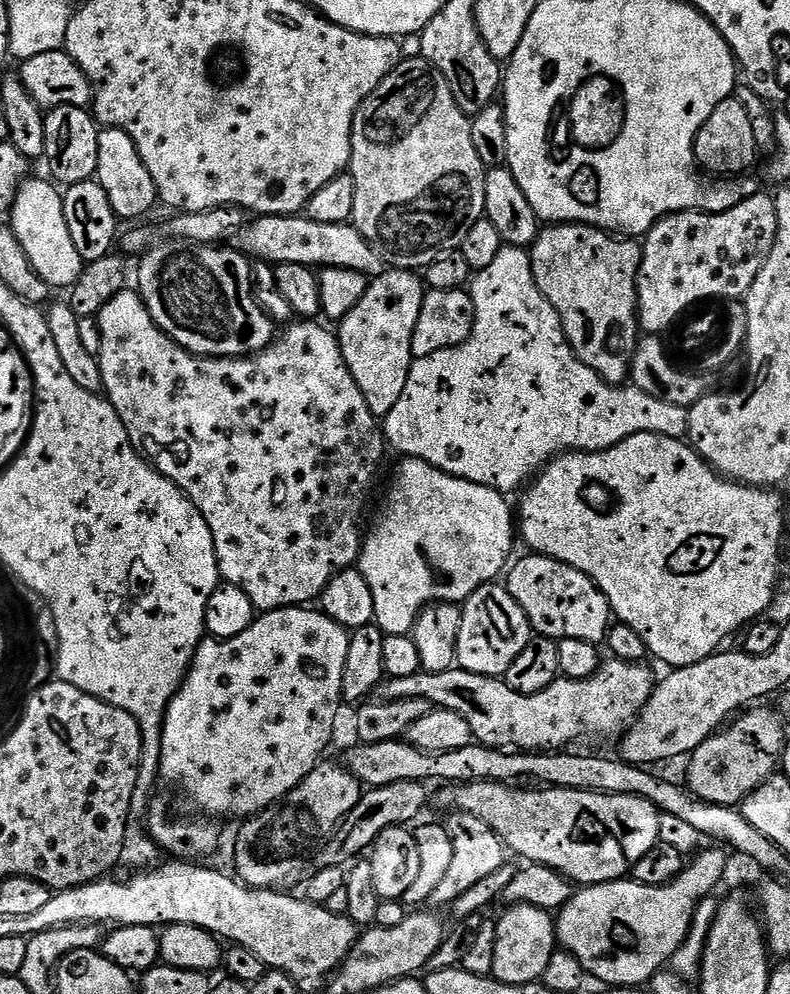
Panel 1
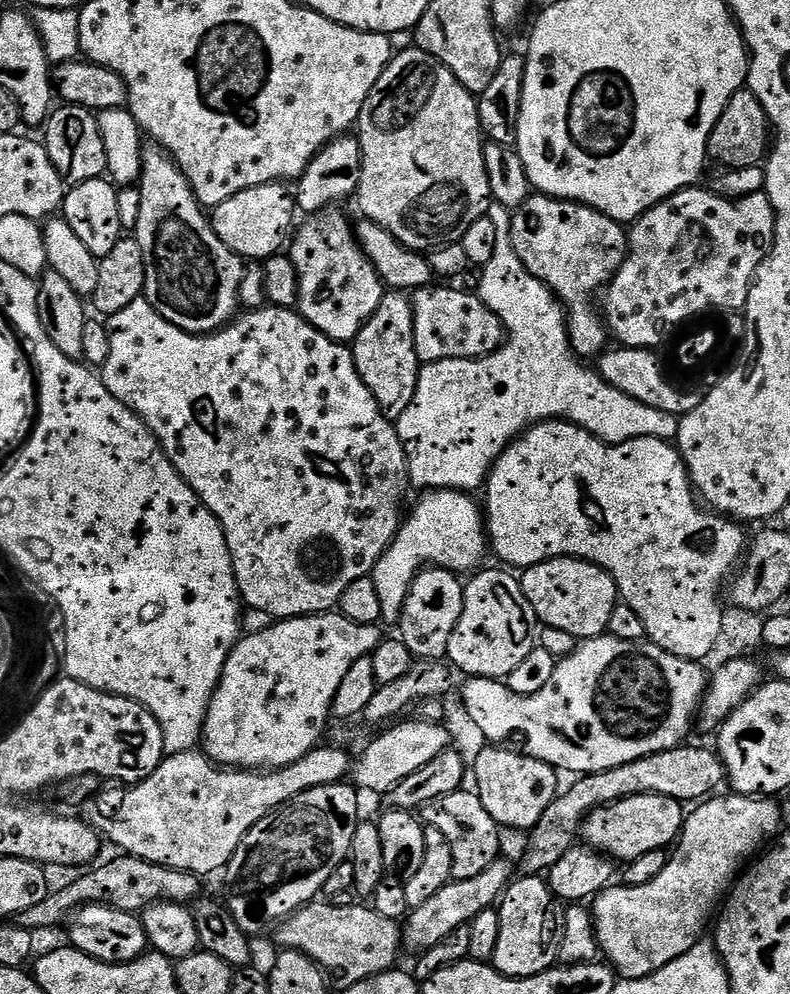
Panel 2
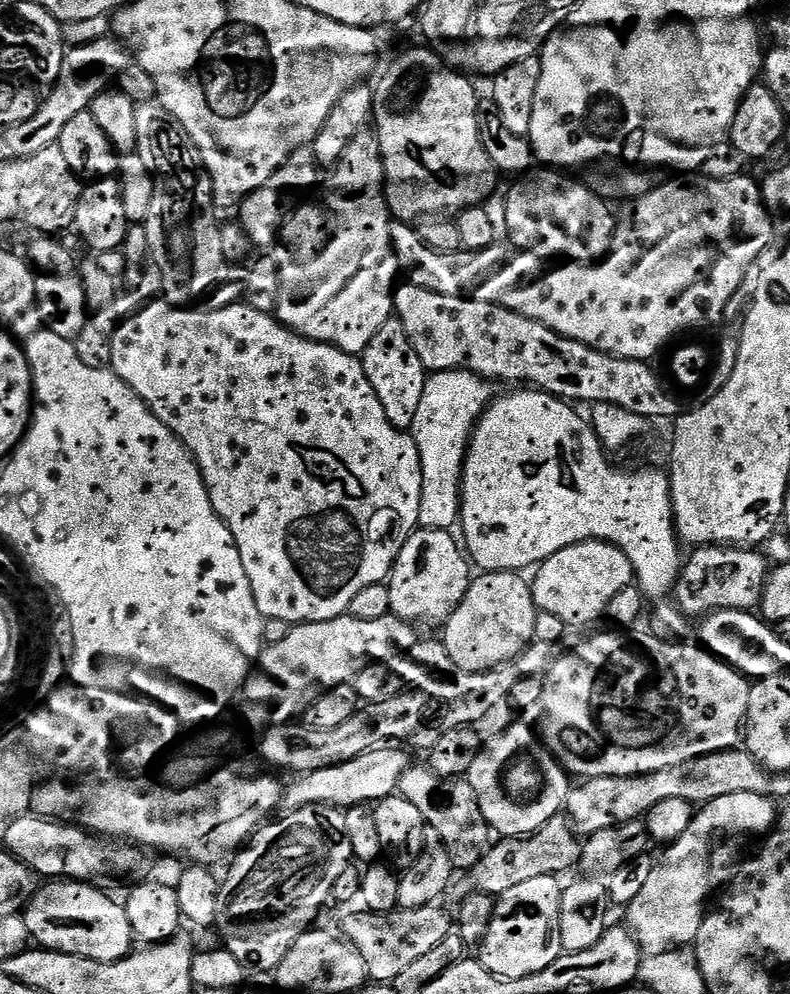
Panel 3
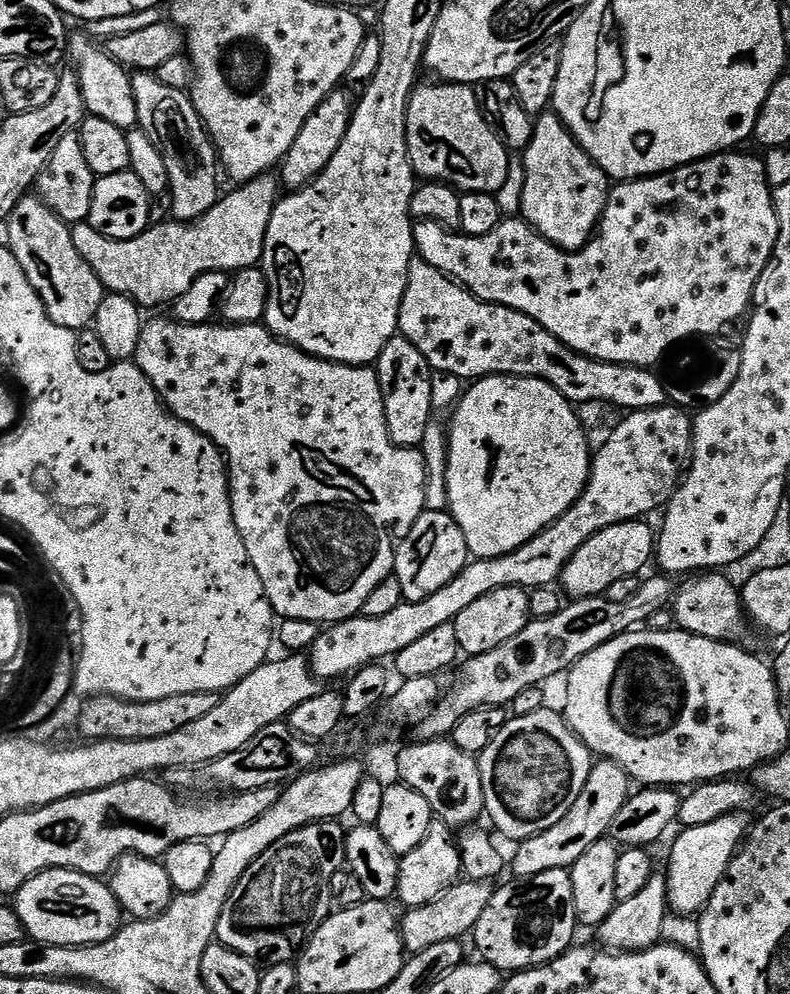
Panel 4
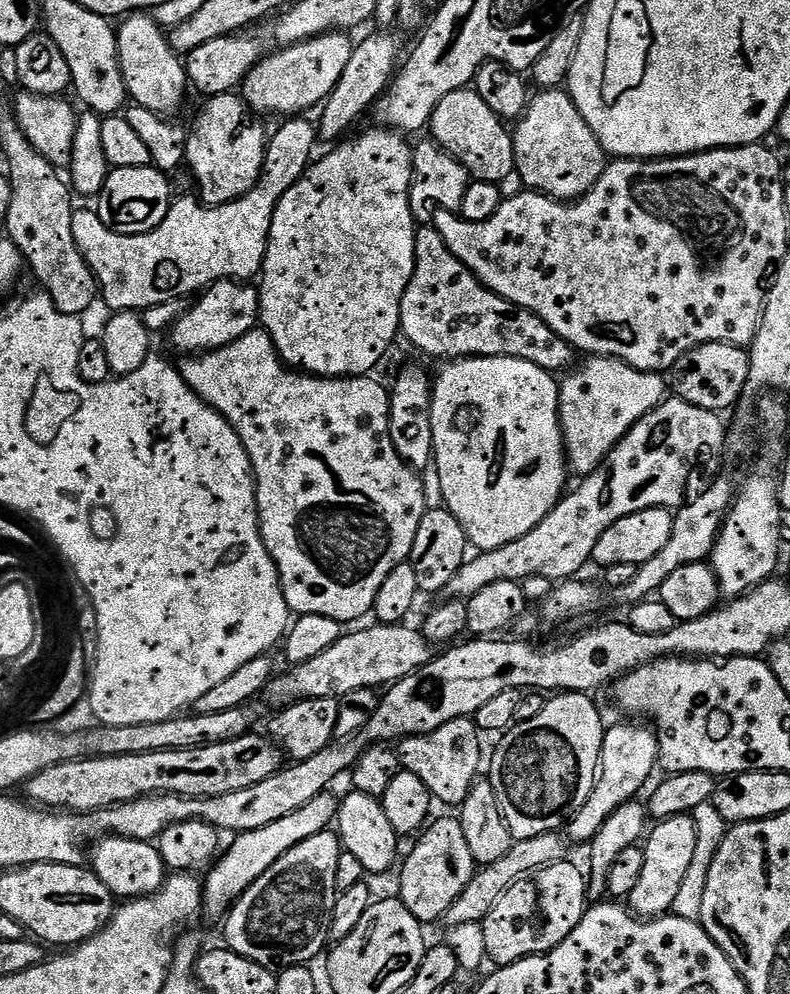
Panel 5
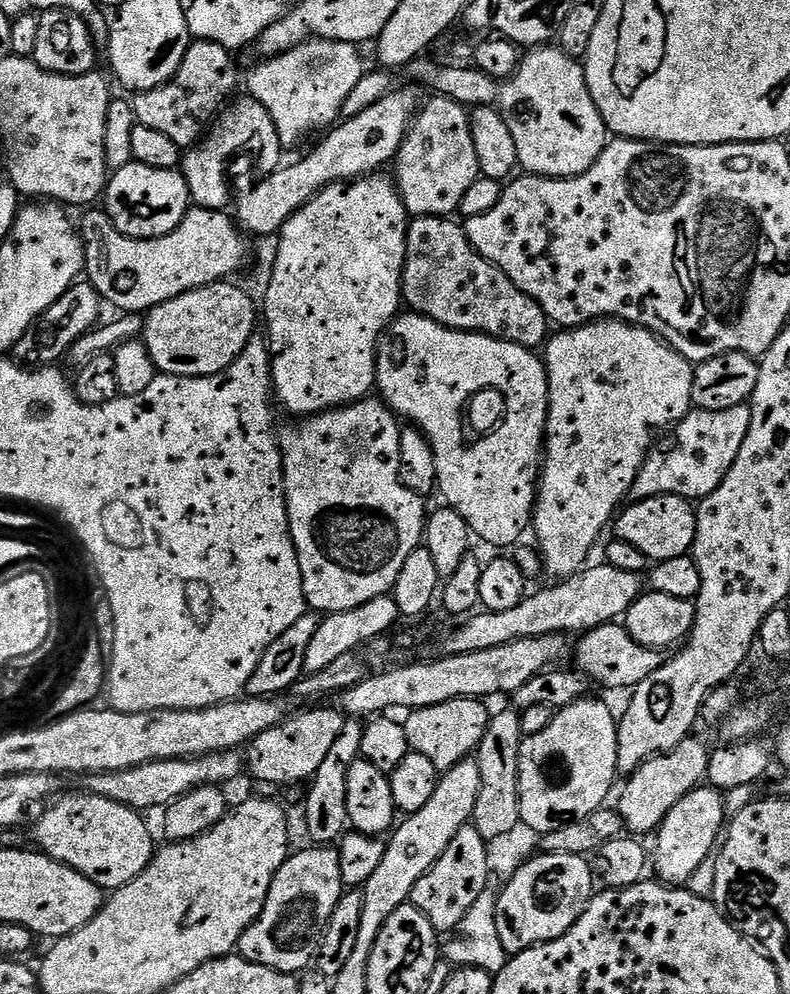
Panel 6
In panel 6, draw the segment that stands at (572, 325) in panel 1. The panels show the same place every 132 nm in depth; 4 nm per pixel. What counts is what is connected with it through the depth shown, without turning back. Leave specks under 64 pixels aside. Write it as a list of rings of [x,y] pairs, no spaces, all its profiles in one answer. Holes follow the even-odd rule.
[[[559,46],[533,48],[521,59],[515,76],[503,81],[499,88],[494,104],[506,126],[510,126],[518,150],[516,162],[525,173],[545,176],[547,180],[573,180],[598,162],[602,150],[610,142],[610,133],[598,106],[594,106],[594,98],[590,98],[584,65],[577,57],[565,55]]]

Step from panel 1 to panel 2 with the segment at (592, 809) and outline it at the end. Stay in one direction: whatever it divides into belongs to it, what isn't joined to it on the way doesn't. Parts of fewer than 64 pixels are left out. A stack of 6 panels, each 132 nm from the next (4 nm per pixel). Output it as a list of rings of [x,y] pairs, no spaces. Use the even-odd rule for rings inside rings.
[[[631,796],[603,808],[595,808],[580,825],[579,835],[587,847],[607,854],[613,861],[627,862],[650,854],[650,850],[667,849],[675,845],[684,828],[686,808],[669,796]]]

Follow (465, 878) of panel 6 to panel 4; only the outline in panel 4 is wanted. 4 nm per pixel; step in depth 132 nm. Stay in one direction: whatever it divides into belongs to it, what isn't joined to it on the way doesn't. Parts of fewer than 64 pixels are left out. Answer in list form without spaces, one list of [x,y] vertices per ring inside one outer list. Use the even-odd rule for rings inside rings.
[[[436,818],[433,819],[426,838],[422,838],[418,846],[403,853],[395,895],[409,913],[426,910],[431,904],[438,902],[442,894],[454,890],[454,886],[458,886],[465,879],[460,835],[453,825]]]

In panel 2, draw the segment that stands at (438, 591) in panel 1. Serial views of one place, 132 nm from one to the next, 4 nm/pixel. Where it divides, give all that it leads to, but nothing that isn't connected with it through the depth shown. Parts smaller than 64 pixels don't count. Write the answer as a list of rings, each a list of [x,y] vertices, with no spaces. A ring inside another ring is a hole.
[[[442,488],[425,491],[421,496],[424,497],[413,506],[409,516],[407,513],[392,544],[372,571],[372,581],[382,602],[382,620],[385,625],[399,625],[410,586],[425,565],[449,568],[457,574],[471,573],[481,567],[480,559],[484,556],[484,548],[486,552],[490,544],[481,505],[479,508],[469,493]]]

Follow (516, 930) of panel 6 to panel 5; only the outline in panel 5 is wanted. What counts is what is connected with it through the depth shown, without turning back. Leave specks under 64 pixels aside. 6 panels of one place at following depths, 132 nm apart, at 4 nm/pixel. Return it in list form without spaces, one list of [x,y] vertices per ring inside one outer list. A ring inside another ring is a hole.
[[[561,862],[540,868],[531,876],[514,882],[514,886],[510,886],[510,890],[506,890],[506,894],[502,894],[502,898],[498,898],[494,910],[490,910],[490,914],[482,921],[487,959],[493,960],[493,965],[513,964],[519,960],[525,960],[527,956],[538,956],[551,952],[576,929],[578,922],[582,922],[590,904],[590,884],[585,873],[584,876],[580,873],[578,865],[568,863]]]

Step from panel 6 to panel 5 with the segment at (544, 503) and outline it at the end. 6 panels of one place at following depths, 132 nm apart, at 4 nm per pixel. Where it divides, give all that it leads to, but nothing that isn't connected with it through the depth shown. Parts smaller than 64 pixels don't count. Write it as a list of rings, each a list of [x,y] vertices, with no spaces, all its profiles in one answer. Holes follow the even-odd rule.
[[[593,356],[585,361],[577,372],[569,371],[560,384],[560,430],[564,434],[566,459],[571,471],[575,475],[577,472],[577,477],[580,478],[597,471],[608,459],[608,455],[622,442],[624,435],[639,420],[646,418],[646,414],[660,407],[670,392],[669,385],[668,388],[664,385],[665,377],[661,373],[639,372],[634,366],[612,356]]]

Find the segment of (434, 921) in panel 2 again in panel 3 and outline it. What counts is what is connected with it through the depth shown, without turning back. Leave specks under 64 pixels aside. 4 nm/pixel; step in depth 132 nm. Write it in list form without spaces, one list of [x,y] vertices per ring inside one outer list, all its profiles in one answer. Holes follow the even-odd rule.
[[[563,815],[555,816],[531,836],[497,839],[488,853],[474,867],[467,869],[465,876],[468,877],[460,884],[461,893],[485,892],[492,898],[498,898],[506,894],[506,890],[533,878],[565,874],[579,865],[581,847],[581,837],[574,831],[573,825]]]

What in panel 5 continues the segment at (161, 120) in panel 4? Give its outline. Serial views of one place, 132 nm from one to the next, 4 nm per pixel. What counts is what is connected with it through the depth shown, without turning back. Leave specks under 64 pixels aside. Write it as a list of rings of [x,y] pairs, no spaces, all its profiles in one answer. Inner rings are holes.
[[[132,14],[123,21],[124,25],[119,25],[116,38],[116,50],[120,53],[120,69],[122,78],[126,82],[126,90],[131,103],[137,108],[145,108],[154,114],[168,118],[184,104],[184,95],[190,92],[188,82],[188,69],[181,53],[172,49],[172,43],[168,41],[165,29],[160,27],[152,14]]]

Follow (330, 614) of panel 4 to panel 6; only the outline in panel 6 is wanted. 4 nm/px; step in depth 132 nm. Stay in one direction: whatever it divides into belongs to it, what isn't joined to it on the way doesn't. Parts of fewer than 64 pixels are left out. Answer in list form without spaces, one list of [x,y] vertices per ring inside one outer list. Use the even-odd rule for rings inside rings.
[[[365,398],[356,401],[355,404],[334,408],[331,412],[322,412],[318,416],[301,419],[296,422],[293,428],[279,433],[278,443],[280,445],[280,458],[284,467],[284,497],[288,511],[290,538],[294,542],[294,550],[298,554],[298,566],[302,570],[304,602],[313,613],[329,614],[350,611],[370,602],[371,599],[389,595],[396,584],[398,574],[402,570],[402,562],[406,562],[406,558],[410,558],[410,554],[415,548],[421,547],[426,523],[425,501],[400,481],[400,430],[401,425],[398,423],[397,417],[383,400]]]

